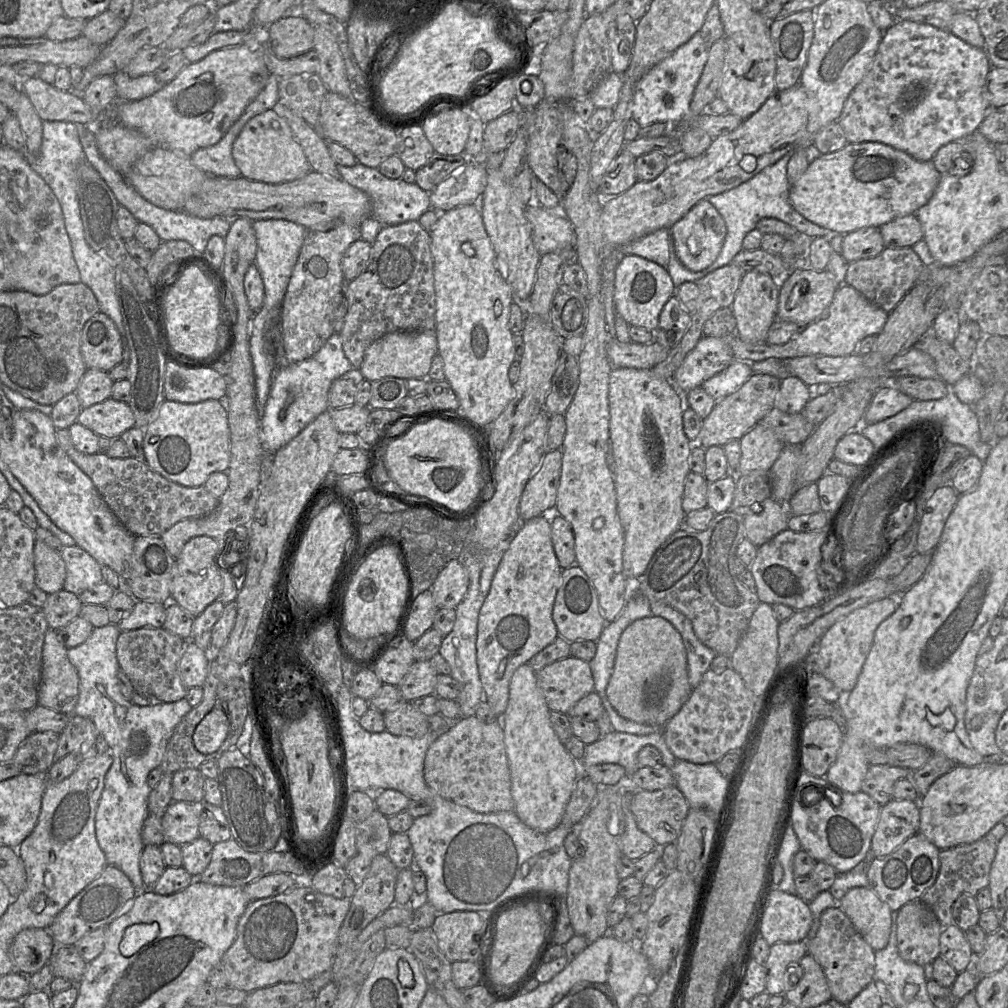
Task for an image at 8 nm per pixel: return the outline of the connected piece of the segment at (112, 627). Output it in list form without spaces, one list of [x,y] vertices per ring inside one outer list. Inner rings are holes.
[[[112,623],[103,627],[94,627],[90,637],[79,646],[69,648],[67,655],[79,676],[78,701],[72,715],[88,718],[94,723],[99,735],[102,735],[107,742],[113,758],[113,763],[104,779],[104,789],[96,811],[96,839],[105,854],[107,864],[115,866],[124,872],[134,888],[141,892],[146,890],[140,871],[140,858],[144,848],[141,837],[142,828],[145,819],[149,815],[148,797],[151,789],[147,784],[148,774],[161,765],[167,743],[173,734],[174,728],[183,716],[191,711],[192,707],[185,699],[172,703],[156,703],[153,706],[137,706],[124,698],[118,684],[118,672],[121,668],[116,652],[117,639],[121,632],[117,624]],[[136,732],[144,733],[148,740],[148,746],[143,755],[134,755],[131,752],[131,735]]]

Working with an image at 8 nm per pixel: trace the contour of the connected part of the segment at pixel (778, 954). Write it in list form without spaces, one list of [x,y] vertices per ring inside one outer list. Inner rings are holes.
[[[800,941],[800,942],[794,942],[794,943],[777,943],[777,944],[774,944],[772,946],[770,946],[770,953],[769,953],[768,959],[765,963],[765,968],[766,968],[766,992],[768,992],[769,995],[783,995],[788,990],[795,988],[795,987],[790,987],[790,985],[789,985],[788,967],[790,966],[790,964],[800,963],[800,960],[806,954],[808,954],[807,941]]]

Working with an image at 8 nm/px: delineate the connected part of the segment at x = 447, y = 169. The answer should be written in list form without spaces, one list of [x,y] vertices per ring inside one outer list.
[[[463,152],[457,155],[434,153],[426,165],[415,172],[415,183],[426,192],[432,192],[437,185],[451,176],[457,168],[464,168],[470,162]]]

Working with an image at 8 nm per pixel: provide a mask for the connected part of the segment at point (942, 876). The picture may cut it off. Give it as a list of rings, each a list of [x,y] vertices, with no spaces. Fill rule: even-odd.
[[[988,834],[972,844],[940,850],[940,869],[934,884],[921,896],[921,900],[937,916],[942,927],[953,924],[952,908],[961,894],[976,896],[983,889],[988,888],[990,870],[997,849],[997,841]]]

